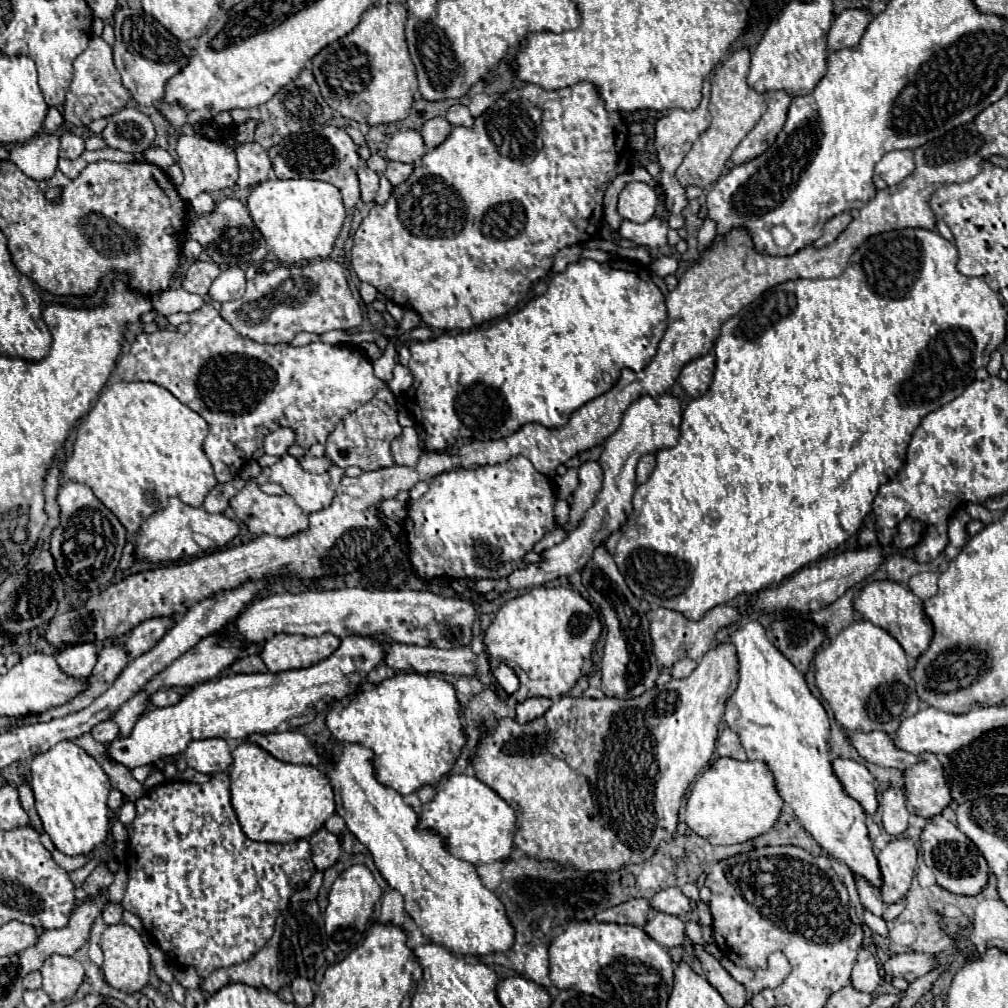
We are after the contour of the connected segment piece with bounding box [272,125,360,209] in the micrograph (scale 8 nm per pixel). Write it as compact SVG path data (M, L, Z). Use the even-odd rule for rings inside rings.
M324 125L318 131L310 133L298 133L290 137L282 151L272 159L272 167L278 179L320 179L326 183L332 183L342 193L346 209L354 209L354 205L360 201L360 187L356 177L356 167L360 163L358 147L350 139L350 135L334 125Z

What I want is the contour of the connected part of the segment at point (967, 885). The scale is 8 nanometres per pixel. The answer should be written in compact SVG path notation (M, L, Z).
M942 815L926 819L926 825L920 835L920 845L922 845L922 857L924 863L934 871L936 883L950 893L958 895L976 895L984 889L990 867L978 847L956 827L956 823L944 819Z

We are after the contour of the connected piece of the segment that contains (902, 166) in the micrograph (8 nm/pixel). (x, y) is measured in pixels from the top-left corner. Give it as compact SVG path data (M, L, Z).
M898 149L886 153L874 169L874 185L876 189L886 189L900 183L914 171L914 151Z

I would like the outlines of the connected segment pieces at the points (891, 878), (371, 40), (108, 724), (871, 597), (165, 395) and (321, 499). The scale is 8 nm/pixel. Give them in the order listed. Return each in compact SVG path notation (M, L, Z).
M894 839L876 853L882 873L880 899L886 905L900 901L908 893L916 871L916 855L916 847L910 839Z
M400 3L372 5L346 37L330 43L312 59L312 73L324 101L342 117L368 125L394 123L408 117L418 81L404 37L406 17L406 7Z
M112 719L102 721L102 723L98 723L98 725L92 729L92 737L94 737L98 743L110 743L112 739L118 737L118 733L120 733L120 729L118 729L118 725L116 725Z
M872 581L872 583L868 583L854 601L854 613L858 613L862 619L870 621L872 625L888 631L902 645L902 649L906 651L910 661L916 661L918 655L928 647L928 643L932 639L930 637L932 627L924 615L922 601L906 585L900 585L896 581Z
M114 383L94 403L92 411L80 423L74 441L74 453L64 463L64 475L88 485L94 495L120 519L130 535L138 533L142 521L160 511L170 497L178 497L192 507L200 507L210 487L216 485L212 465L202 449L208 435L208 423L190 407L180 403L168 389L156 383Z
M282 455L282 457L278 459L278 463L274 463L272 467L262 469L262 473L260 473L258 477L252 477L250 481L254 481L256 485L264 485L264 483L268 483L268 481L278 483L278 485L300 505L300 509L302 509L306 515L310 515L310 513L314 513L314 511L320 511L320 509L324 509L324 507L330 507L330 503L332 503L332 499L334 499L334 495L336 494L336 488L344 476L344 472L345 470L343 468L333 465L326 473L308 473L308 471L302 469L300 459L296 459L296 457L292 457L292 455Z

